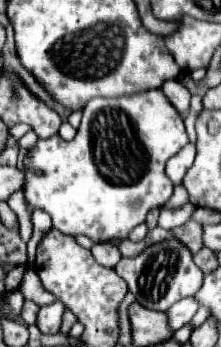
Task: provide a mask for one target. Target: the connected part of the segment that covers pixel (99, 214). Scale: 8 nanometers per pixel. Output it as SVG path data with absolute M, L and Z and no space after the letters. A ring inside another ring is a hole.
M150 89L148 93L134 93L134 95L128 95L128 97L114 97L114 99L106 99L106 97L94 97L92 101L88 101L88 105L82 109L82 123L78 127L78 133L72 141L64 141L62 137L50 137L50 139L38 139L36 147L32 147L28 153L30 153L30 169L26 171L26 185L24 185L24 195L30 203L30 209L44 209L46 213L50 213L52 217L52 223L56 229L60 229L62 233L68 233L68 235L88 235L92 241L100 243L100 241L108 241L112 237L118 237L118 239L126 239L128 233L146 221L146 215L150 209L160 209L170 197L172 197L172 181L168 179L164 167L166 167L166 161L176 155L184 145L188 143L188 135L186 135L186 129L184 129L184 121L180 117L180 113L172 107L172 103L164 97L164 93L160 89ZM34 169L42 169L42 177L34 175L32 171Z

